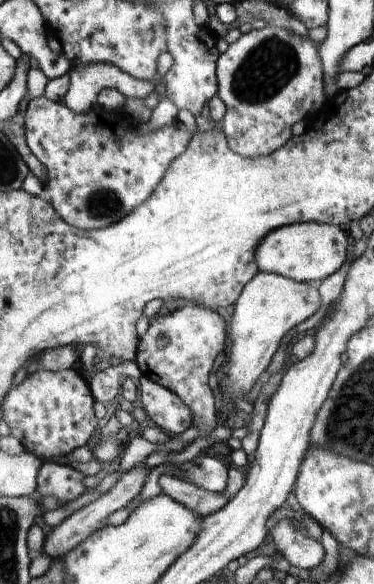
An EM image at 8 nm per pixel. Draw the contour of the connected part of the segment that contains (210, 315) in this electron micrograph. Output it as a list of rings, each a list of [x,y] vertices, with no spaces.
[[[187,305],[167,315],[156,315],[150,320],[146,333],[138,338],[135,362],[139,366],[142,375],[166,387],[177,397],[181,398],[181,401],[191,410],[192,426],[199,429],[201,436],[208,436],[217,427],[214,399],[212,391],[208,386],[208,379],[211,377],[209,374],[213,361],[225,349],[225,341],[227,341],[227,331],[225,330],[223,316],[215,312],[215,310],[196,305]]]

